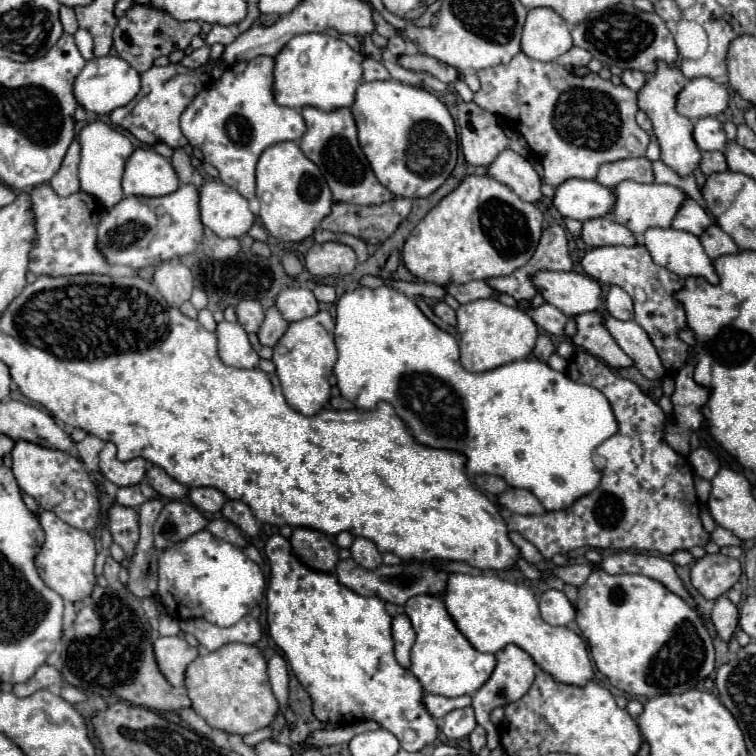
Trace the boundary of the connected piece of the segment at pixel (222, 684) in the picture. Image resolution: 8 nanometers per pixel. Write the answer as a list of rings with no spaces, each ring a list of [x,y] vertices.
[[[232,643],[218,651],[198,655],[186,669],[184,685],[192,701],[192,709],[212,727],[226,733],[248,735],[268,727],[278,711],[278,701],[270,693],[266,661],[258,647]]]

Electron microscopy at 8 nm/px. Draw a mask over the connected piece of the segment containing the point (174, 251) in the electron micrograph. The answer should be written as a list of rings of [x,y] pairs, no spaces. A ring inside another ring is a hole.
[[[180,185],[164,197],[124,197],[114,207],[104,209],[98,223],[98,251],[110,265],[142,269],[192,253],[202,241],[202,231],[198,189],[194,185]]]

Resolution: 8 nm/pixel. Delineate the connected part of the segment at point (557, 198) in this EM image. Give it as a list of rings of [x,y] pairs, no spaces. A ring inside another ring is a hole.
[[[568,179],[554,189],[552,203],[562,217],[586,221],[610,213],[614,207],[614,193],[596,181]]]

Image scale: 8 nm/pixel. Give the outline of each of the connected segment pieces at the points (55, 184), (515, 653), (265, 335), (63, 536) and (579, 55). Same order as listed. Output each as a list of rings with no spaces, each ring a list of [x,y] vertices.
[[[74,141],[70,145],[64,161],[62,161],[60,171],[50,181],[52,189],[60,197],[68,197],[68,195],[80,191],[80,183],[78,183],[78,161],[80,161],[80,145],[78,145],[78,141]]]
[[[506,645],[502,651],[498,651],[496,653],[496,667],[494,667],[494,671],[492,671],[492,675],[490,675],[490,679],[476,691],[476,695],[472,697],[472,707],[474,707],[474,713],[476,713],[476,721],[482,725],[482,727],[486,727],[486,731],[488,731],[488,743],[486,743],[486,747],[492,751],[492,749],[496,749],[498,745],[500,745],[500,739],[498,739],[498,733],[496,733],[496,729],[494,729],[494,725],[492,723],[488,723],[490,719],[490,711],[494,709],[494,707],[504,707],[504,705],[508,705],[510,701],[518,701],[528,689],[530,689],[530,685],[532,685],[532,681],[534,681],[534,673],[536,673],[536,663],[532,661],[532,657],[524,651],[524,649],[520,649],[518,645]]]
[[[270,307],[266,311],[266,317],[258,329],[258,339],[260,339],[260,345],[268,345],[268,347],[274,347],[276,341],[282,337],[284,329],[288,327],[288,321],[284,321],[278,313],[276,307]]]
[[[46,509],[38,511],[38,521],[46,533],[46,539],[44,539],[38,555],[34,557],[34,563],[36,563],[36,569],[42,577],[42,581],[66,601],[74,603],[74,601],[86,599],[96,583],[96,577],[94,577],[94,559],[96,559],[94,539],[86,531],[70,527],[68,523],[64,523],[52,511],[46,511]]]
[[[572,47],[568,53],[564,53],[564,55],[558,57],[558,63],[560,65],[574,65],[574,67],[578,67],[578,65],[588,65],[590,59],[592,59],[592,55],[586,49]]]

